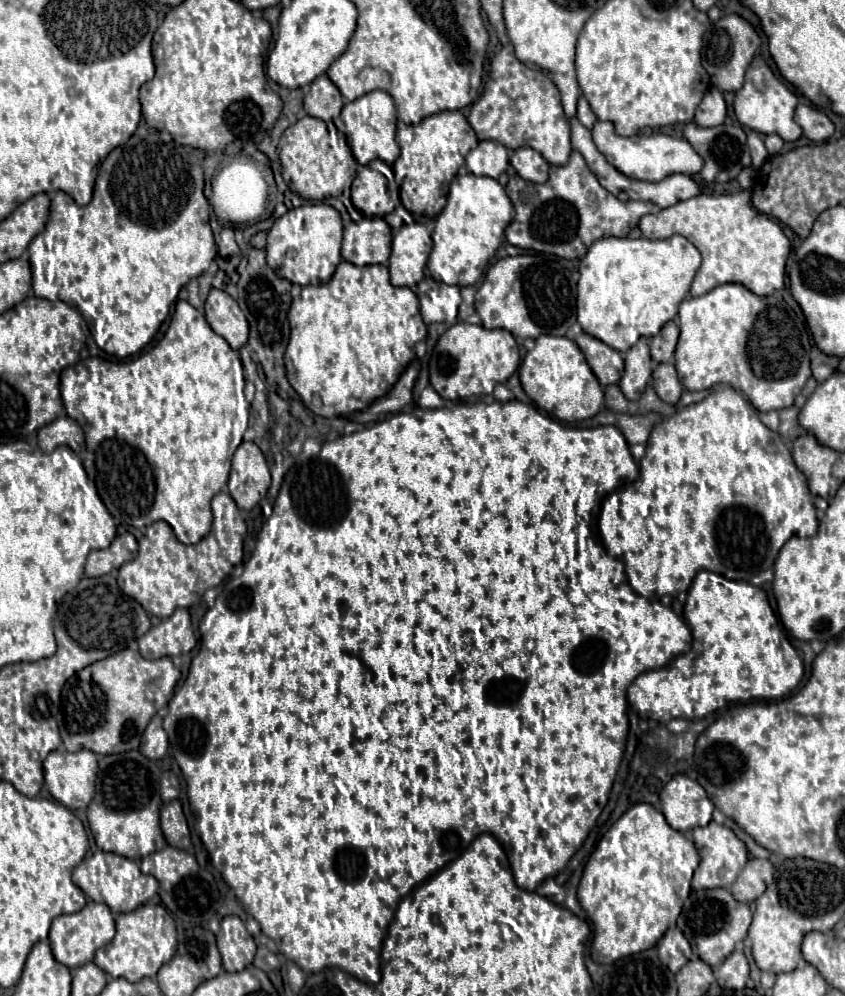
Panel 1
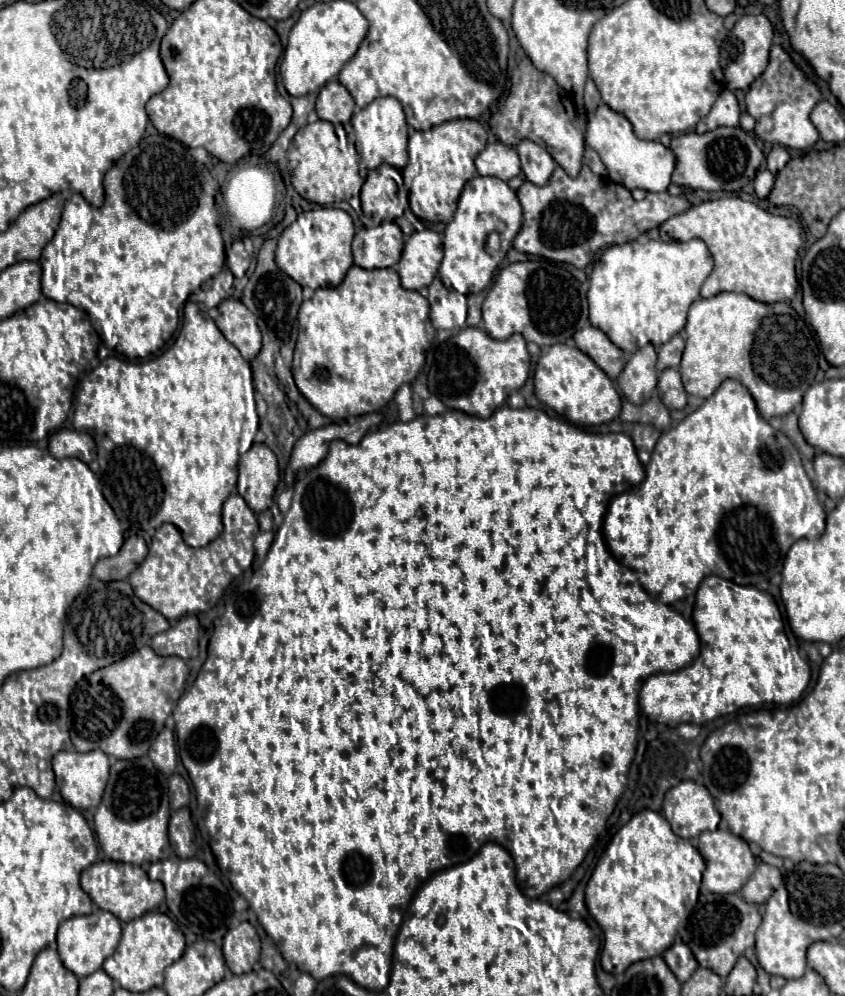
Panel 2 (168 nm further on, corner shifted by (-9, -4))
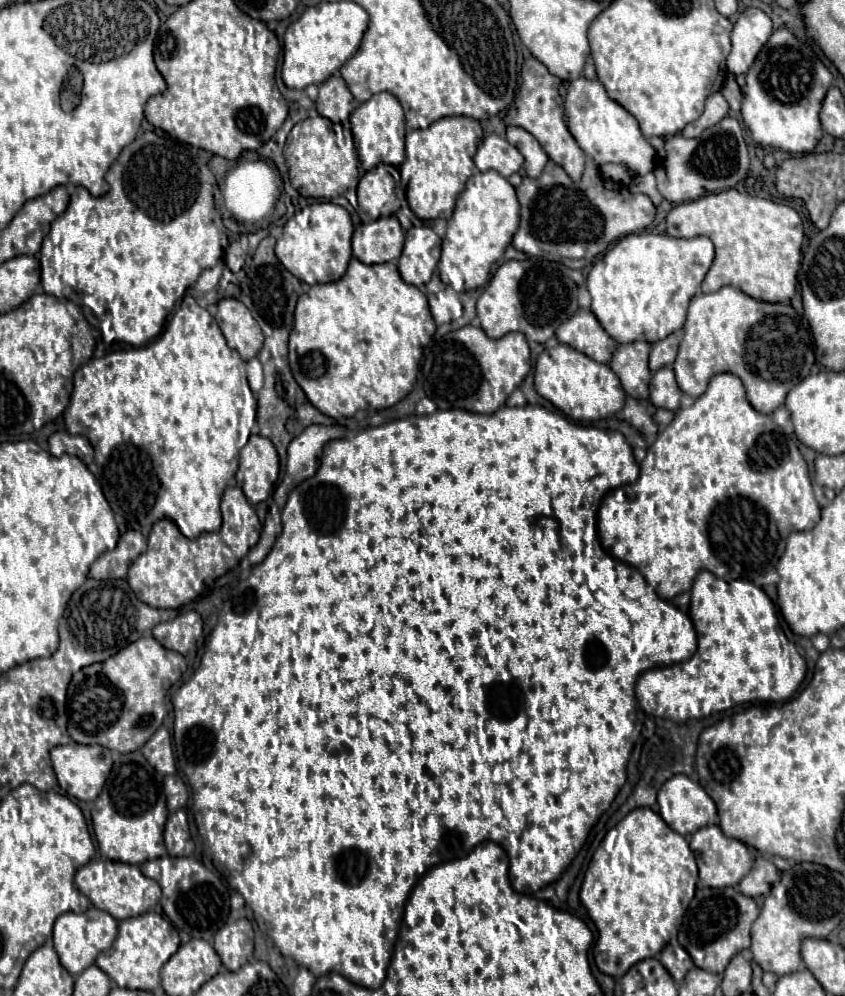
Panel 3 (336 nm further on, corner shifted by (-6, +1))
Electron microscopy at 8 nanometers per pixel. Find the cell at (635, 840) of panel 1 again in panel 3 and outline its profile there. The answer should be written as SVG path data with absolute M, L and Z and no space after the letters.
M651 808L629 812L603 838L581 886L581 904L599 930L593 948L597 968L621 978L639 960L657 956L676 937L696 884L697 862L687 840L673 832Z

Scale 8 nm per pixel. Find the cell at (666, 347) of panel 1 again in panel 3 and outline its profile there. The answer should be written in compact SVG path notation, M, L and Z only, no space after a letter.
M669 334L667 338L655 342L649 354L649 368L655 372L661 366L671 366L675 362L677 348L679 348L679 340L675 334Z

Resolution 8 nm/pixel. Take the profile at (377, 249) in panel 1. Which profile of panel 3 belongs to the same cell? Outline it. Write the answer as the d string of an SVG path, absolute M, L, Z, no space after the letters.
M395 216L363 224L353 232L353 256L363 264L397 260L403 250L403 228Z

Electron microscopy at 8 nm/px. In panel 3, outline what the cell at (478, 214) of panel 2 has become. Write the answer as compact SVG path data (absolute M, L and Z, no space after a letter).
M495 170L475 172L461 196L453 216L447 222L447 234L443 238L443 256L437 265L440 279L455 288L457 292L481 288L491 274L491 266L503 256L505 248L511 244L513 234L519 226L519 202L515 188L497 174Z

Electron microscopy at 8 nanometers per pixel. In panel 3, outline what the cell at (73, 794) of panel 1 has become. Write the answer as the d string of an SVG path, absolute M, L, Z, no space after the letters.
M69 742L65 746L55 746L50 751L50 759L59 786L67 792L67 796L77 800L95 800L111 772L111 752L99 744L83 746L77 742Z

